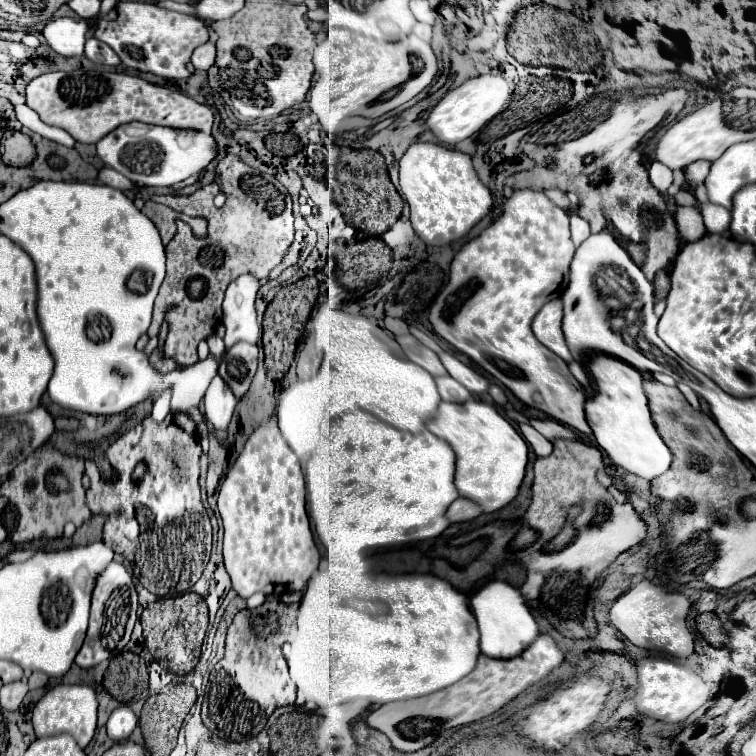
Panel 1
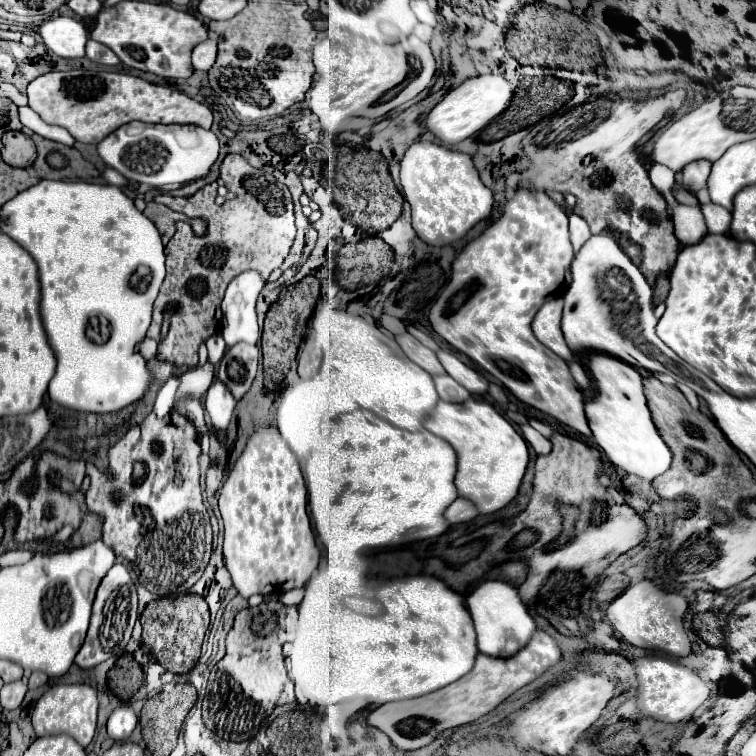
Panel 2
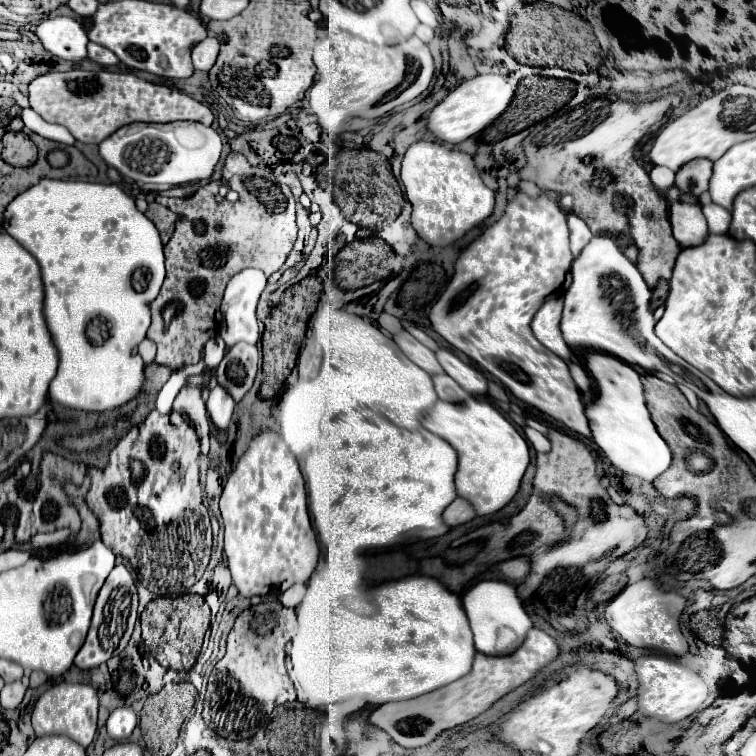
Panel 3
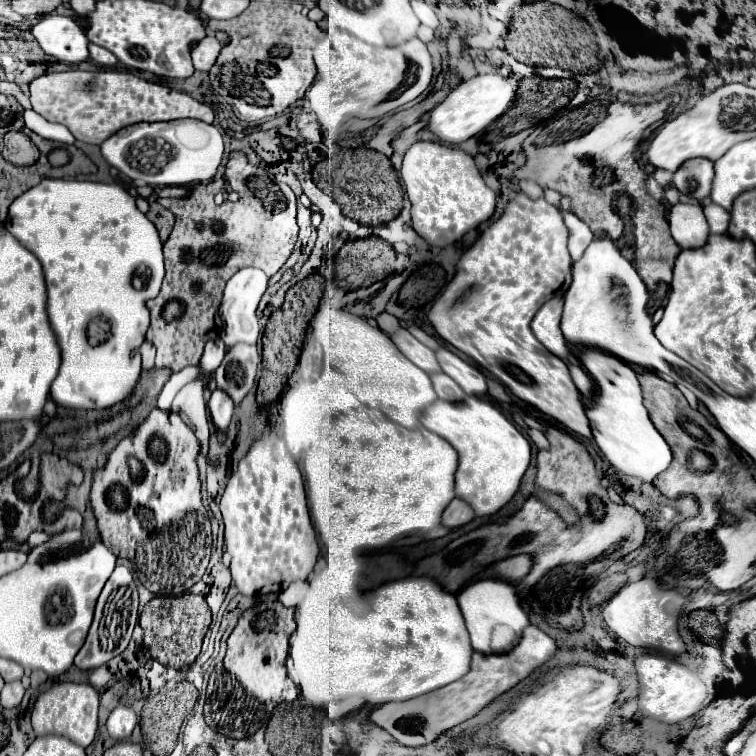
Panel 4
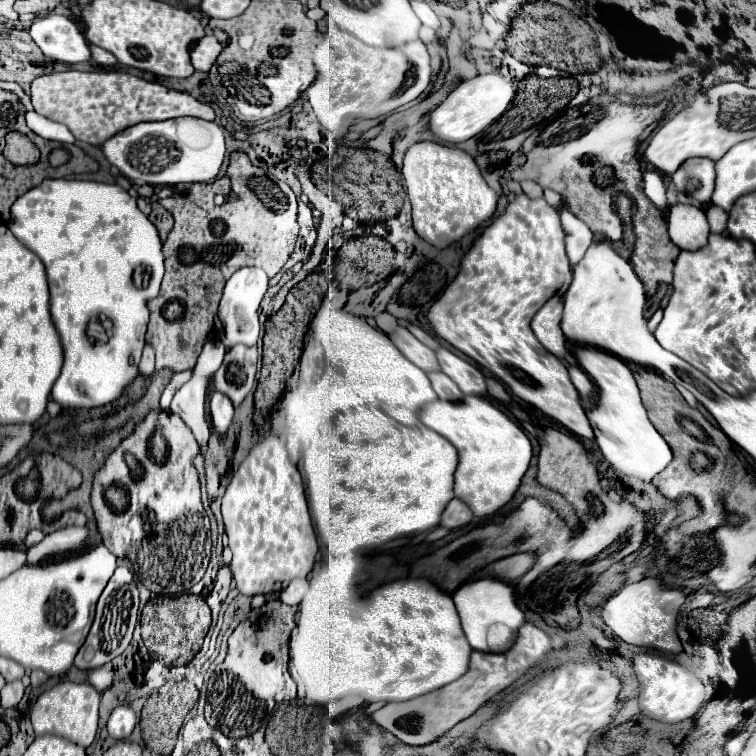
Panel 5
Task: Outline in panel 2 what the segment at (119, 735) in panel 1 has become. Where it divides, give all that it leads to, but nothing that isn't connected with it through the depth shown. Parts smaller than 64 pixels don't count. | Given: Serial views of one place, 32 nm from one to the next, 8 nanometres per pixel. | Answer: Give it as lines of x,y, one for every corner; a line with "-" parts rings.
120,706
108,718
108,736
116,742
128,740
136,724
138,724
138,716
134,714
134,710
130,706

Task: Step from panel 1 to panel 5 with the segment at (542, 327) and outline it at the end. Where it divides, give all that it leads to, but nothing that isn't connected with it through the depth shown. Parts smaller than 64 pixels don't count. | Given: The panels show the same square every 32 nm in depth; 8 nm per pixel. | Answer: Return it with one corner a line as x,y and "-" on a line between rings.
554,296
536,312
530,326
538,342
548,352
552,352
558,358
564,358
568,354
568,344
560,330
560,318
562,318
562,298

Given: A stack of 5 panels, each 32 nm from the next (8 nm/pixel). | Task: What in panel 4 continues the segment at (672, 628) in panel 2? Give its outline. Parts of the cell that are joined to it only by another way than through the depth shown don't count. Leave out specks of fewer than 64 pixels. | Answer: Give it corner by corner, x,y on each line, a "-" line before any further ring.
642,578
640,582
622,586
602,606
602,618
608,624
608,628
624,642
666,656
678,656
686,652
684,640
678,634
678,616
682,606
684,606
684,596
678,590
664,590
654,578

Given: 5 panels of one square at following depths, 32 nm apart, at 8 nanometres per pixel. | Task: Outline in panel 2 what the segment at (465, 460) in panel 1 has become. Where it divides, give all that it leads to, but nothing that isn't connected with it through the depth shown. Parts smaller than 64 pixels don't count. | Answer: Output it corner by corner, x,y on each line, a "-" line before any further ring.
466,400
462,404
452,404
452,402
438,402
436,410
432,410
432,414
424,420
424,428
430,430
432,434
436,434
438,438
446,440
458,454
458,472
456,472
456,488
458,494
462,498
468,498
480,514
492,514
500,508
504,508
516,494
518,494
518,486
522,482
524,470
528,466
528,444
526,440
514,430
514,426
504,420
494,406
490,406
488,402
478,402
478,400

